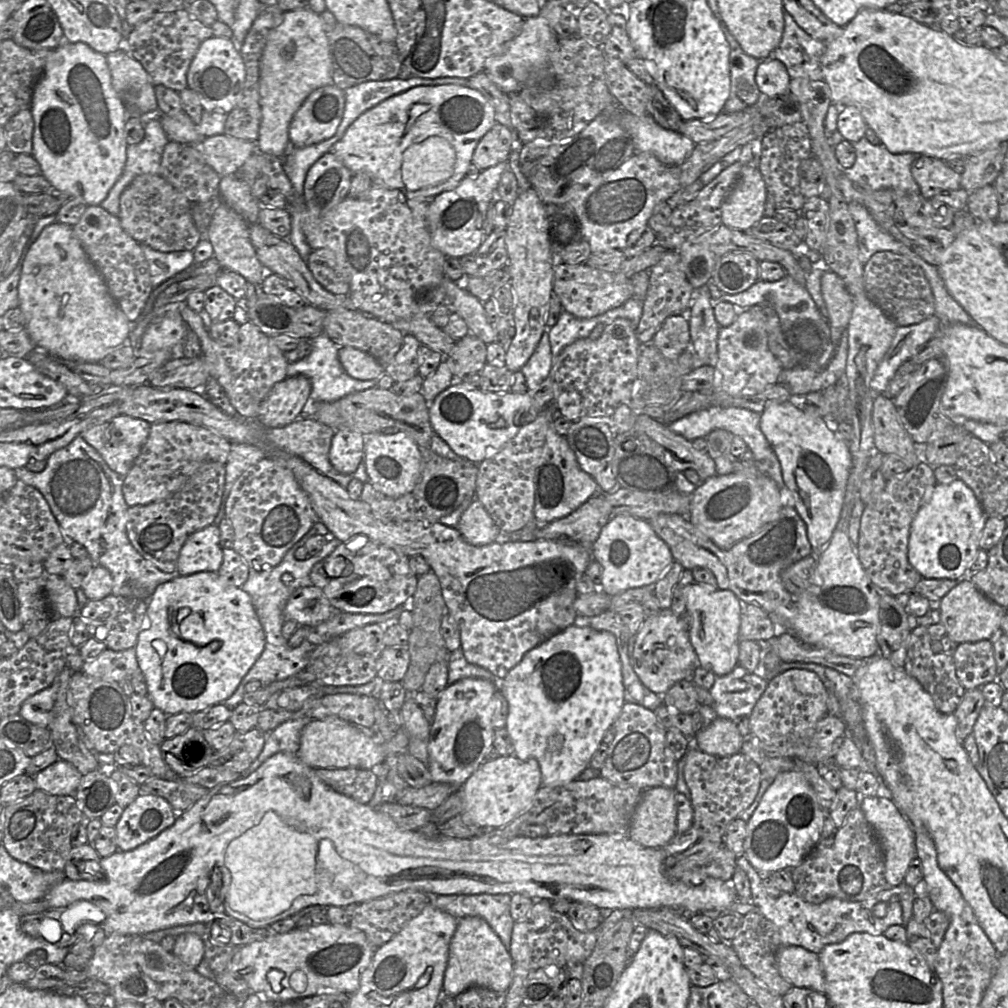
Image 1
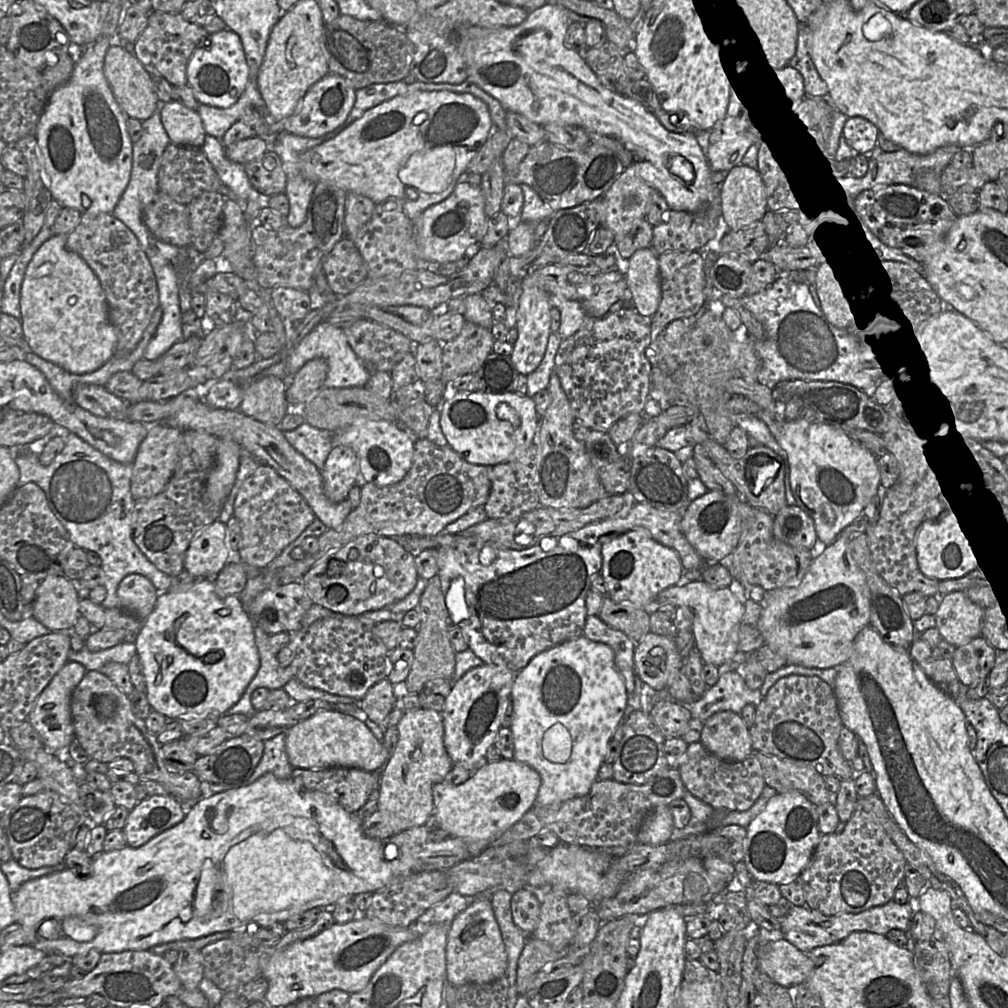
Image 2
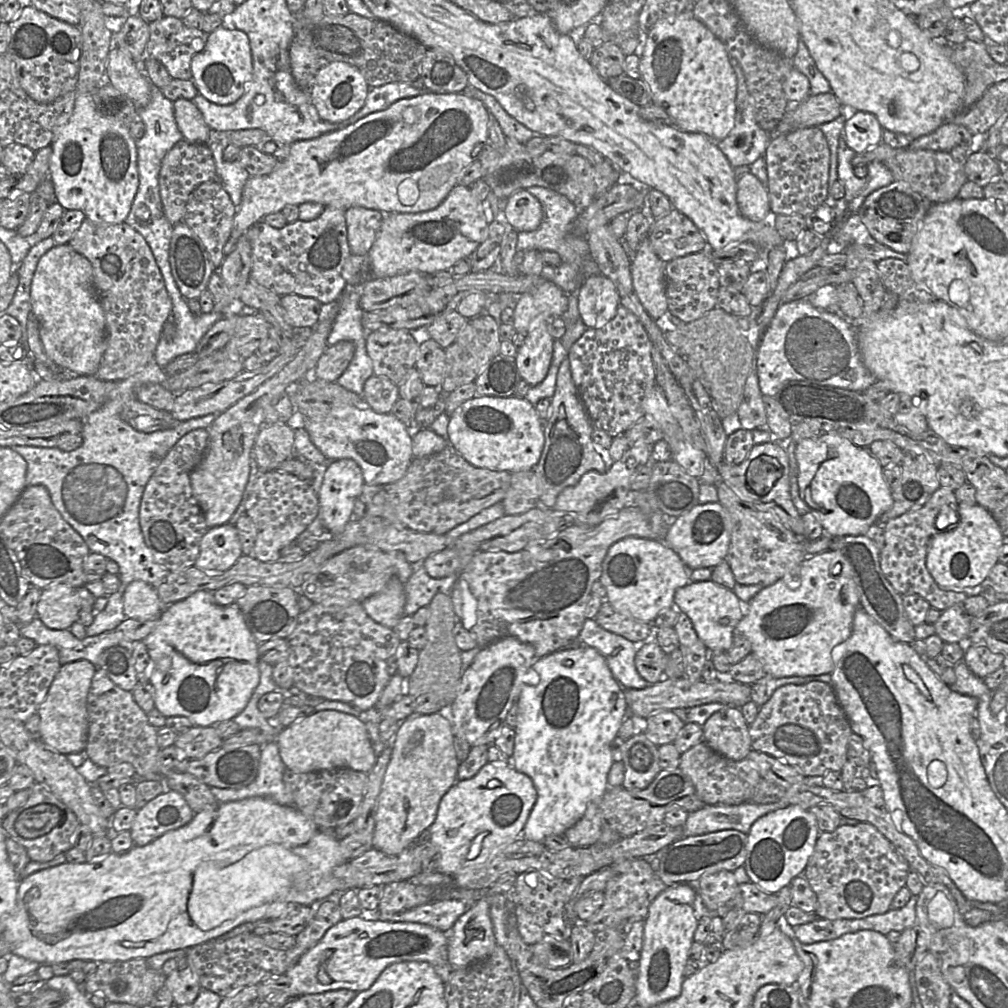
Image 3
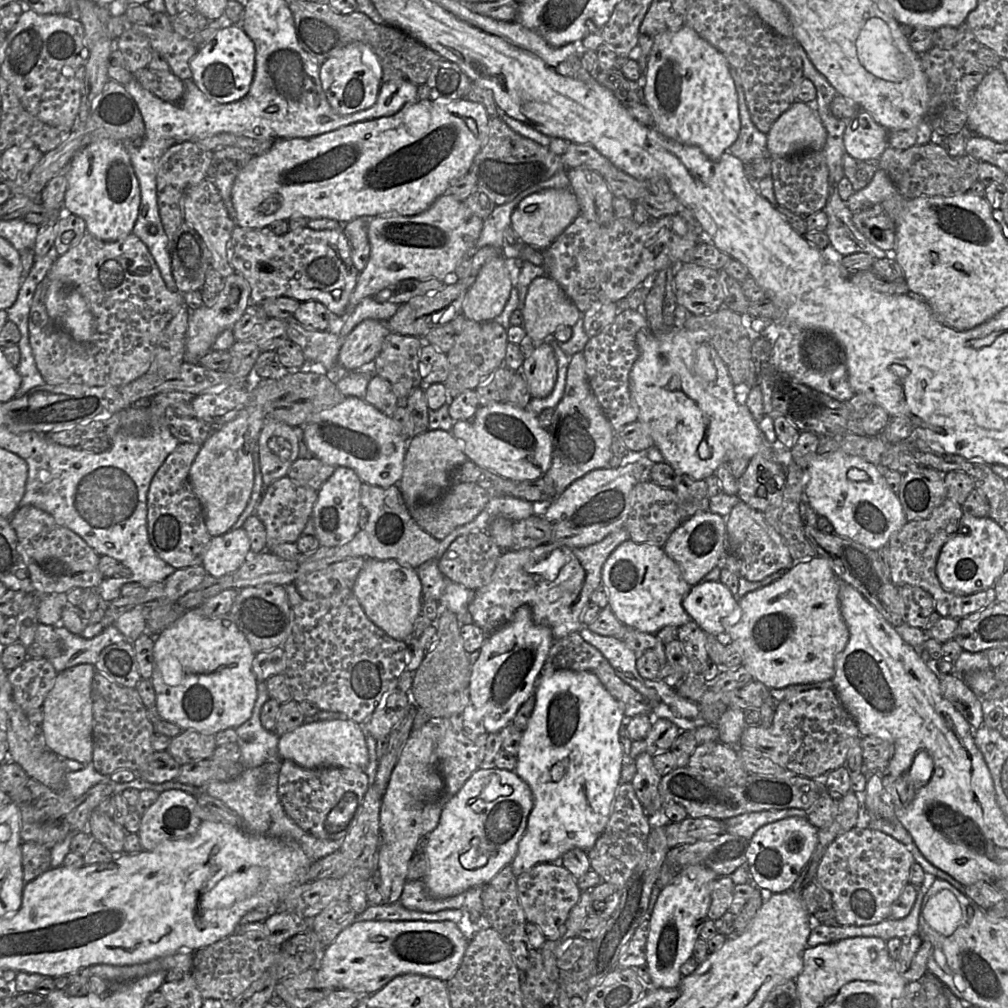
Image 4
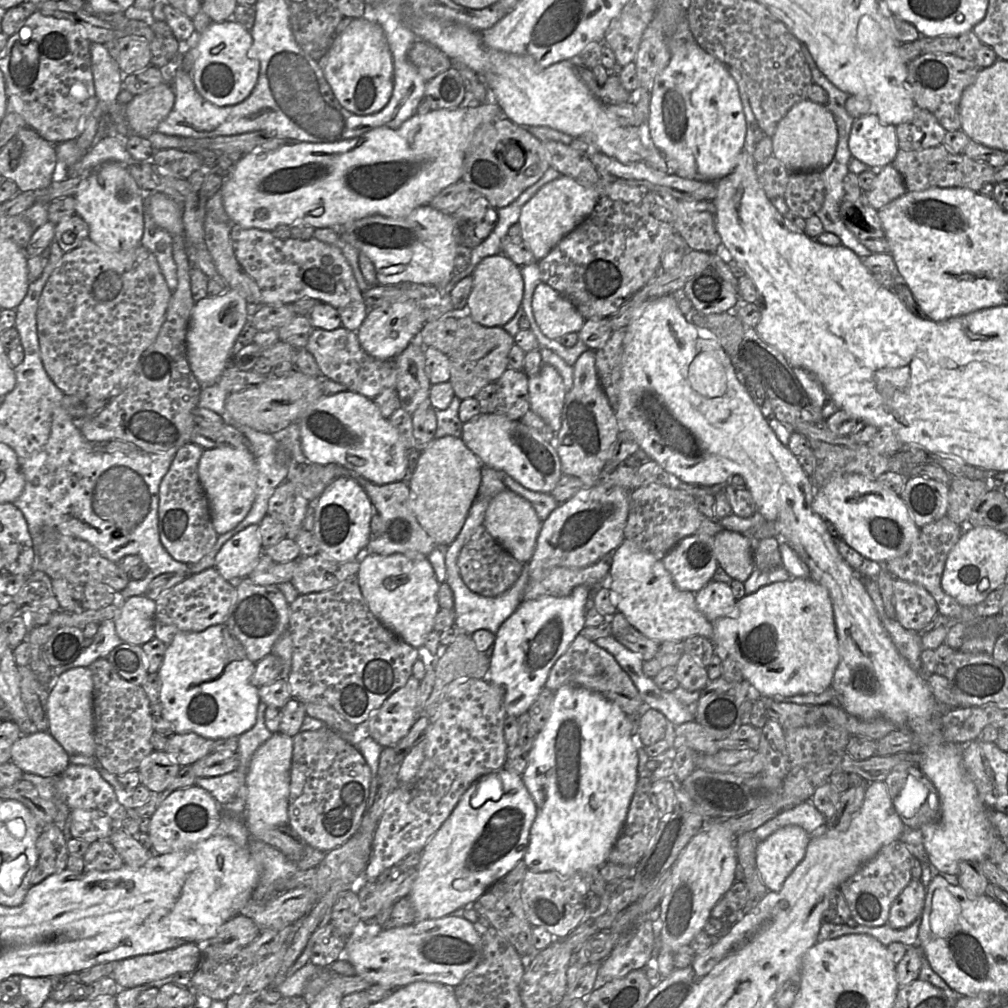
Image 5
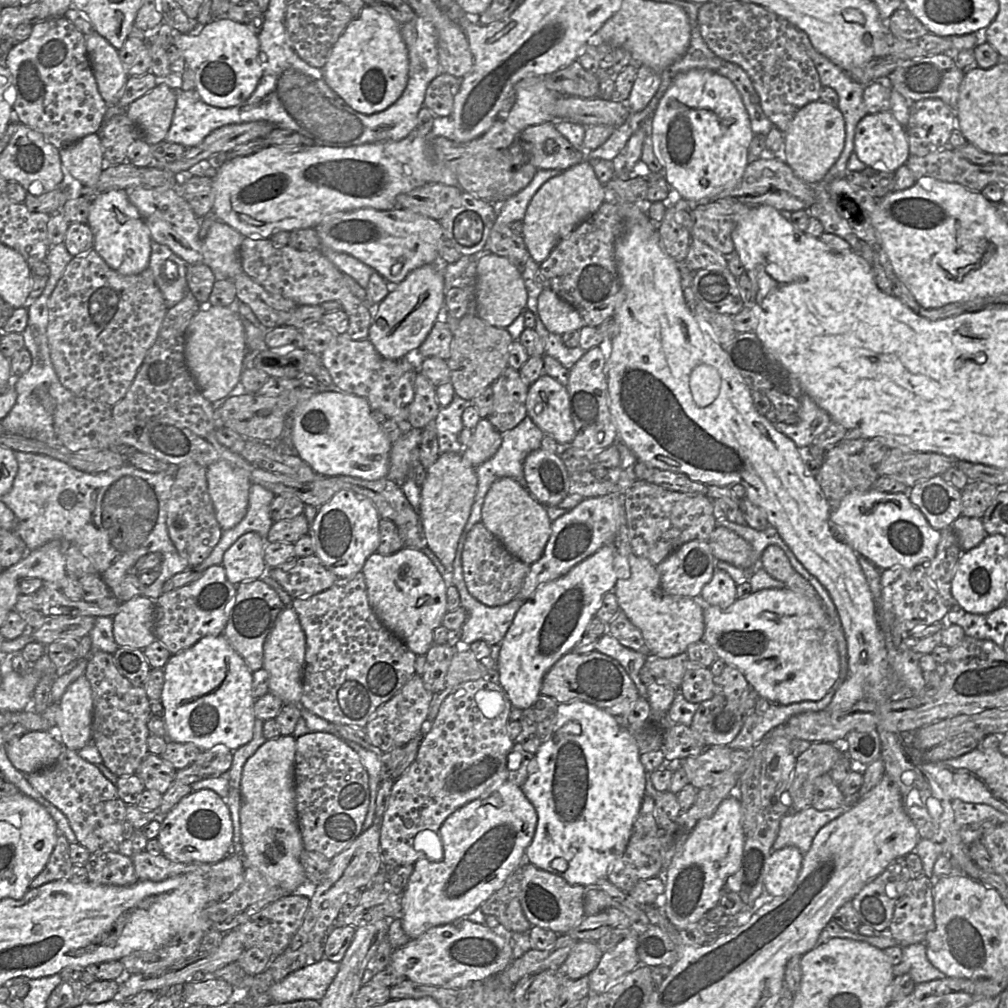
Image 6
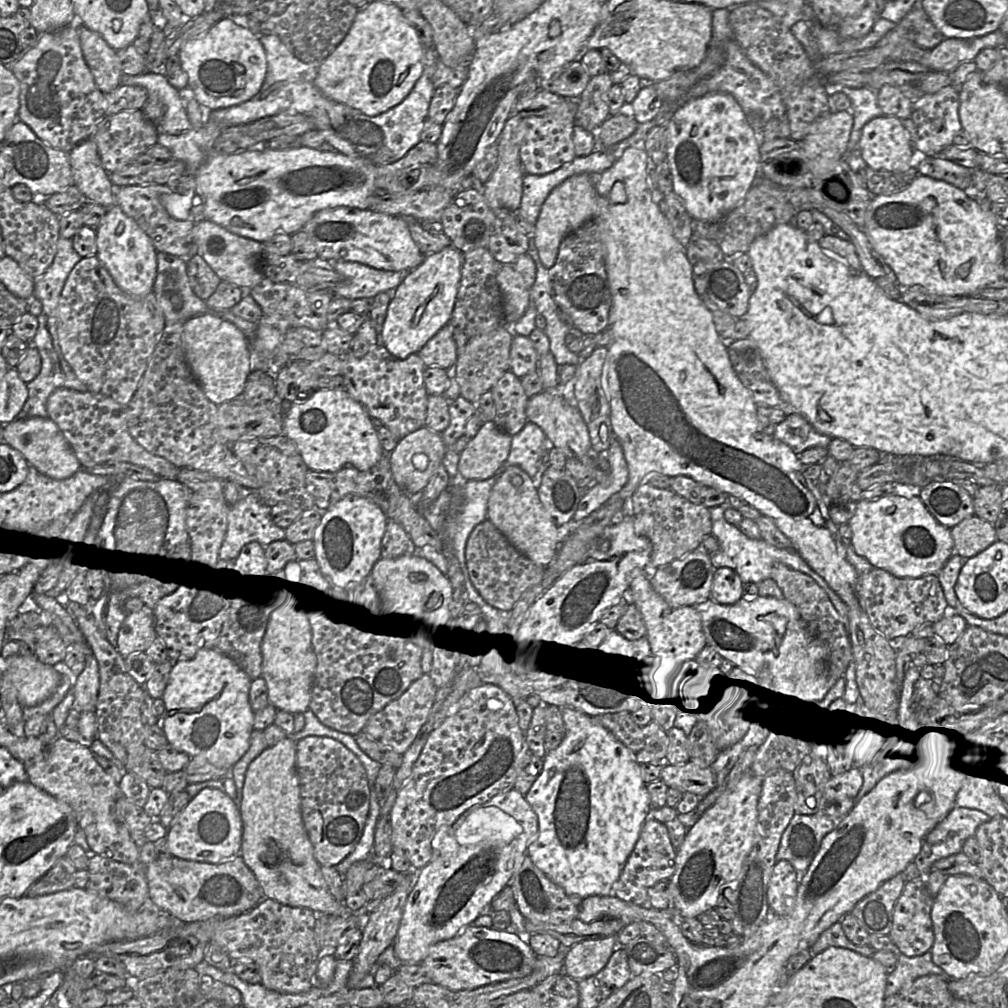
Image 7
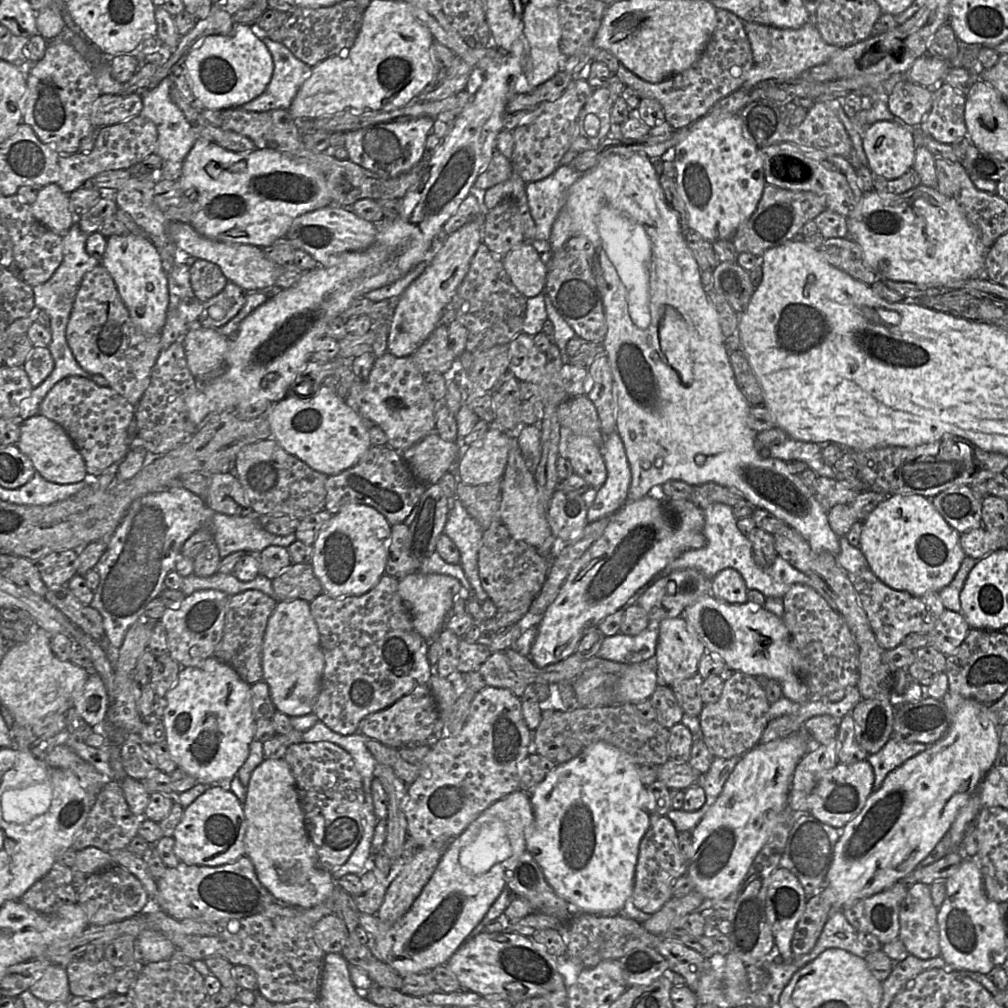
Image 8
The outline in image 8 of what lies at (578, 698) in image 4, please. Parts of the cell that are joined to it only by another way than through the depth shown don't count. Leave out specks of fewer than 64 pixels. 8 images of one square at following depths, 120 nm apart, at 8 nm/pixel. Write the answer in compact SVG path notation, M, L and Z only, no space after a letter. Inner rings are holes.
M602 741L593 743L568 762L556 765L536 787L530 796L530 803L534 813L534 820L527 829L526 849L538 863L547 883L554 892L568 902L575 910L578 910L578 913L598 915L622 914L622 910L630 900L633 890L639 845L650 826L650 817L653 813L652 799L648 793L647 786L644 786L639 779L637 765L625 752L614 745Z

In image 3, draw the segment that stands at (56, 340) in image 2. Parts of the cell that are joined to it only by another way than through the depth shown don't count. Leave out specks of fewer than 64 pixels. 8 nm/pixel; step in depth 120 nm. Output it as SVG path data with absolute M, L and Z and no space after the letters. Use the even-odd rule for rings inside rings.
M69 244L55 245L40 258L31 284L31 312L39 321L45 353L57 367L71 375L95 375L106 350L105 313L95 289L91 263Z

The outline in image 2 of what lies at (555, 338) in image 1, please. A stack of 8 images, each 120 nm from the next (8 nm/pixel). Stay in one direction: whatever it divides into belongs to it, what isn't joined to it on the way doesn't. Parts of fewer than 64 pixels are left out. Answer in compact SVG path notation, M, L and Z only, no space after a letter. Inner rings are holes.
M550 294L550 303L556 307L561 314L561 325L557 332L562 340L569 339L575 335L588 318L581 301L566 299L561 295Z

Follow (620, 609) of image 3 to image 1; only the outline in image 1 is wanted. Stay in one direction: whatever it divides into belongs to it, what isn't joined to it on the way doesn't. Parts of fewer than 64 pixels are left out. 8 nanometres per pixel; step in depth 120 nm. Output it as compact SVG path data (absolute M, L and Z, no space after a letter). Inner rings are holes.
M616 515L609 520L592 545L592 556L602 567L601 590L609 596L615 596L631 588L655 584L674 562L668 545L655 533L649 522L629 515Z

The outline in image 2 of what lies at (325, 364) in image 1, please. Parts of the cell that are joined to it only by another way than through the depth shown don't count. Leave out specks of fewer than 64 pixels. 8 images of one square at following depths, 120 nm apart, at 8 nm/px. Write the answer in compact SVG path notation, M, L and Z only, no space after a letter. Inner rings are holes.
M327 321L318 324L290 352L284 364L284 378L293 376L305 363L314 358L323 358L328 364L328 372L323 384L325 388L364 387L371 377L371 373L351 348L344 330Z

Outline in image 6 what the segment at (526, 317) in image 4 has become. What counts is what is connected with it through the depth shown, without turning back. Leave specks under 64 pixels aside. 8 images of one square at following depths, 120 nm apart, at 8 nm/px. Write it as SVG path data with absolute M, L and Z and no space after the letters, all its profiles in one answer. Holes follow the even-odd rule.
M548 288L539 295L538 312L547 330L554 334L562 335L585 326L577 309Z

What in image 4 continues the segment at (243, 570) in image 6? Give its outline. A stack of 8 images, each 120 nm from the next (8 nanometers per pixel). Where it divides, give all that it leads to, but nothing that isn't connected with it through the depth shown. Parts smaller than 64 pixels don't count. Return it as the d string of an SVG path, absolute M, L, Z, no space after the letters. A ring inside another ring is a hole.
M243 528L211 538L201 566L207 574L222 577L236 571L250 553L250 541Z

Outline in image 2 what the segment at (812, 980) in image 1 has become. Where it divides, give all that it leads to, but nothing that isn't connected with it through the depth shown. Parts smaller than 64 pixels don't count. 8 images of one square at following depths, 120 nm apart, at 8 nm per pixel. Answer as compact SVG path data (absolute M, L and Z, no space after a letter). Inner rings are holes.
M782 938L760 947L758 968L773 982L789 989L806 983L812 961L806 953Z

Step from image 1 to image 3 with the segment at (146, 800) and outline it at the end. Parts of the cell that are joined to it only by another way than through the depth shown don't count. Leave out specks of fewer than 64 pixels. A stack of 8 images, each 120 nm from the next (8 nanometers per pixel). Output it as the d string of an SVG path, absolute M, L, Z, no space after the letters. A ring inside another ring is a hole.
M176 791L156 796L137 810L129 831L134 846L145 846L166 832L188 824L194 814L185 798Z

